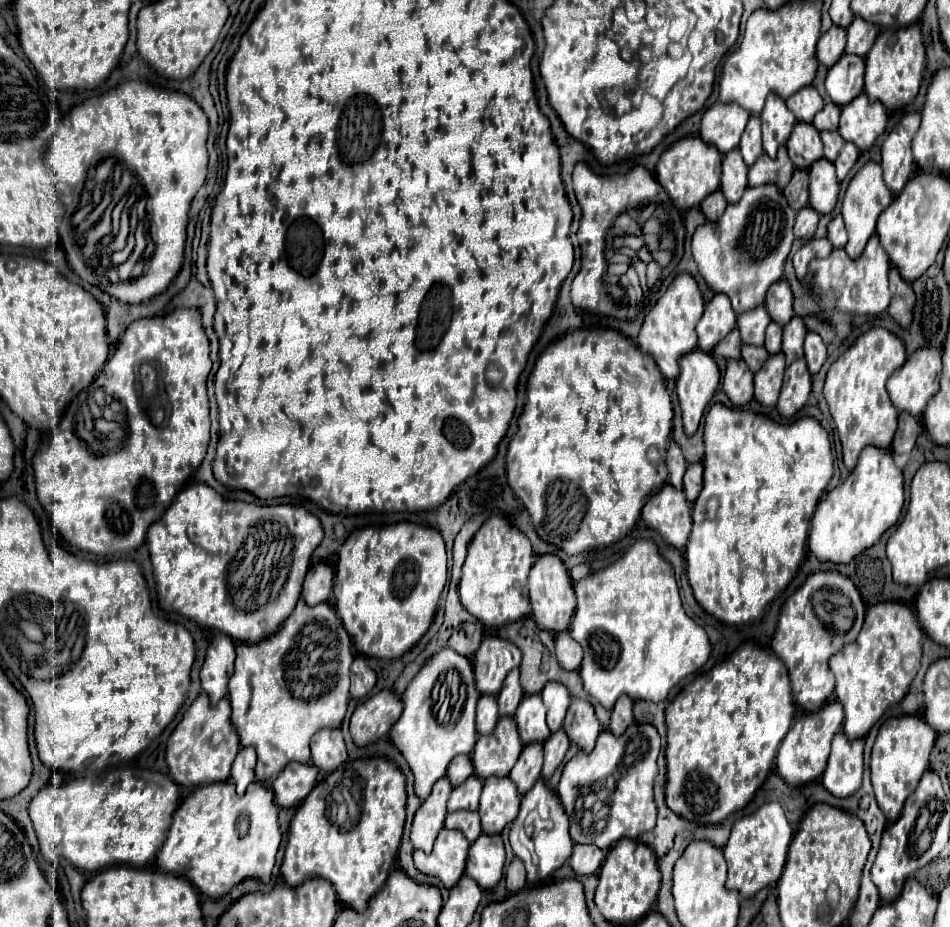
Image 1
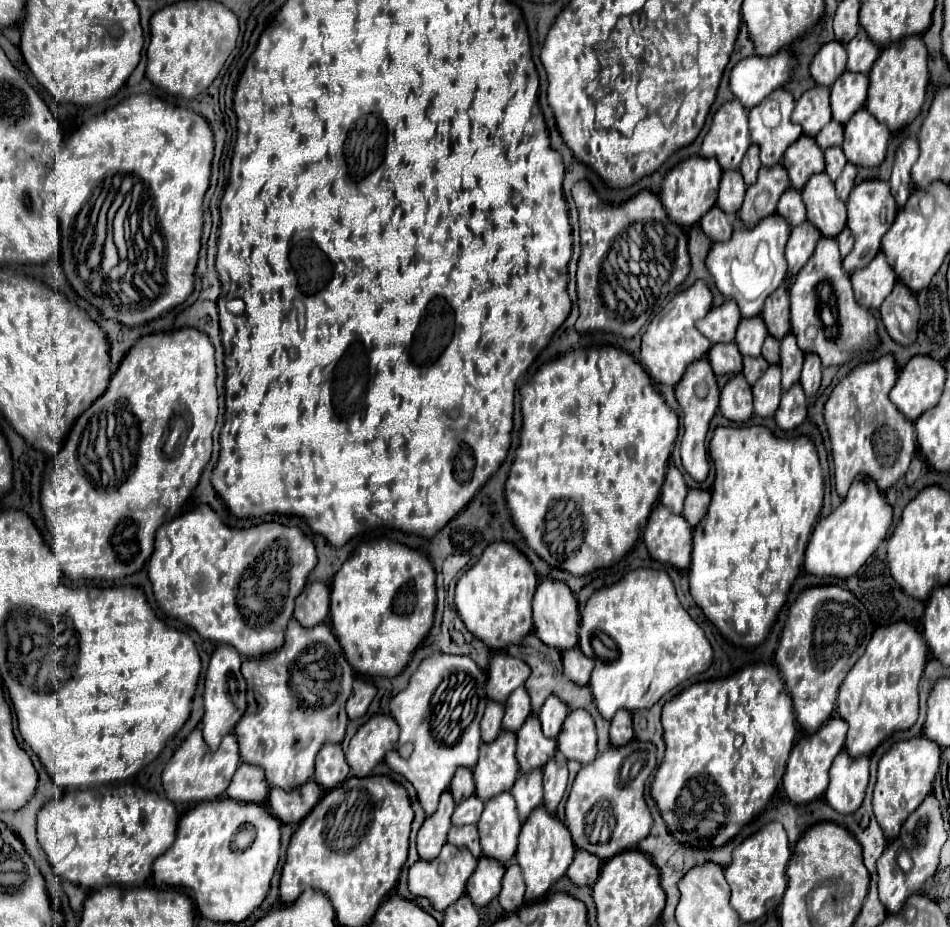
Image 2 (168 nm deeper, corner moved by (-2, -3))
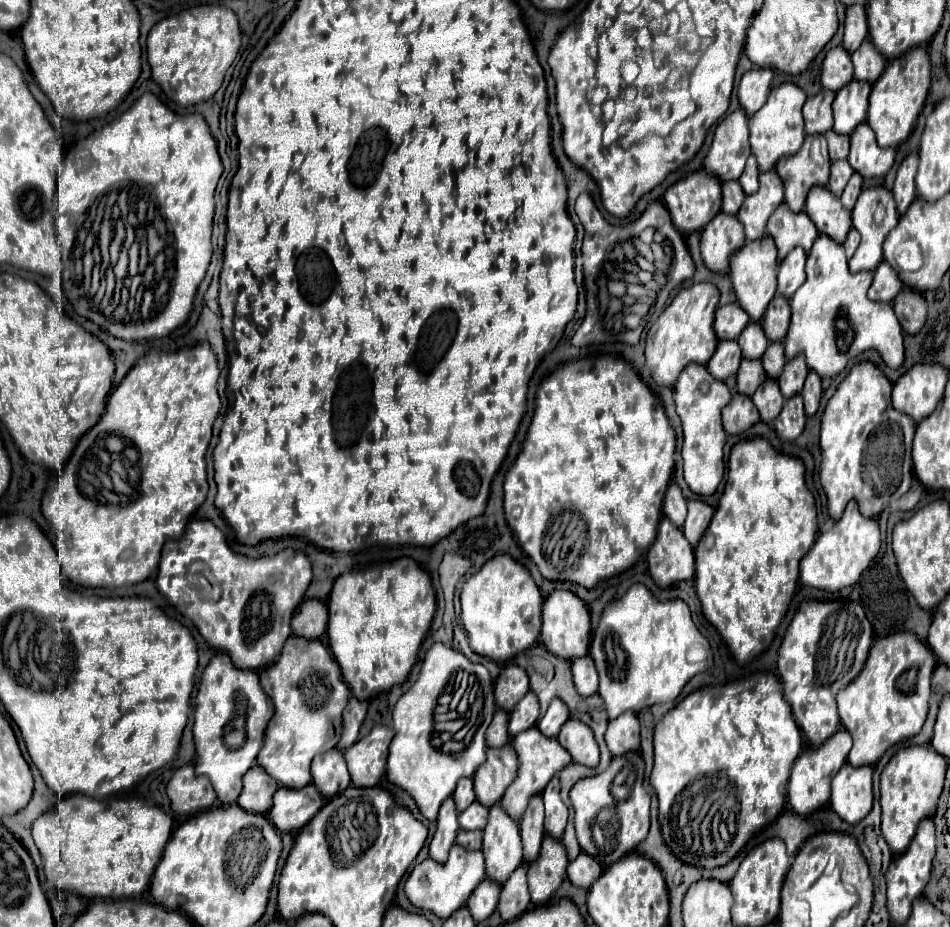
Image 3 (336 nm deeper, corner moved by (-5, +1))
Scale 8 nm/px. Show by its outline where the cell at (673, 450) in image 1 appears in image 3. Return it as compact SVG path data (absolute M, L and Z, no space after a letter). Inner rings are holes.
M673 480L669 484L669 490L665 494L665 500L663 500L663 514L673 520L677 526L683 526L685 518L687 518L687 500L681 492L681 486Z

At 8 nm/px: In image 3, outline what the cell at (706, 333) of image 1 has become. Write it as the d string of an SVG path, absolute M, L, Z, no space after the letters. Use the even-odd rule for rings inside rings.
M733 302L733 304L717 308L713 328L719 340L735 340L747 324L749 324L747 312L737 302Z

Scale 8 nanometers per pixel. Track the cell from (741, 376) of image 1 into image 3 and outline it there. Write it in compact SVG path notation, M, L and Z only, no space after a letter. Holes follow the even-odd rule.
M739 392L733 394L731 402L725 406L721 416L723 416L723 428L727 434L739 434L759 420L759 412L751 396L745 396Z

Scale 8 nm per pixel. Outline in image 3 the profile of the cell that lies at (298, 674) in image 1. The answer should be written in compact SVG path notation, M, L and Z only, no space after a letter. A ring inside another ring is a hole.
M291 636L277 662L259 670L259 682L263 692L271 698L275 712L267 724L255 764L265 768L279 786L303 788L311 784L309 764L313 756L335 748L341 740L343 710L351 690L329 646L321 640L307 640L301 636Z

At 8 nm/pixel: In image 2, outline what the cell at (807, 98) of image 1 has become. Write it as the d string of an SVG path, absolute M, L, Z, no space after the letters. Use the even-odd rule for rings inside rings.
M816 86L802 94L802 98L796 102L796 108L792 112L792 122L800 124L804 134L816 136L828 122L832 120L830 114L830 88Z

